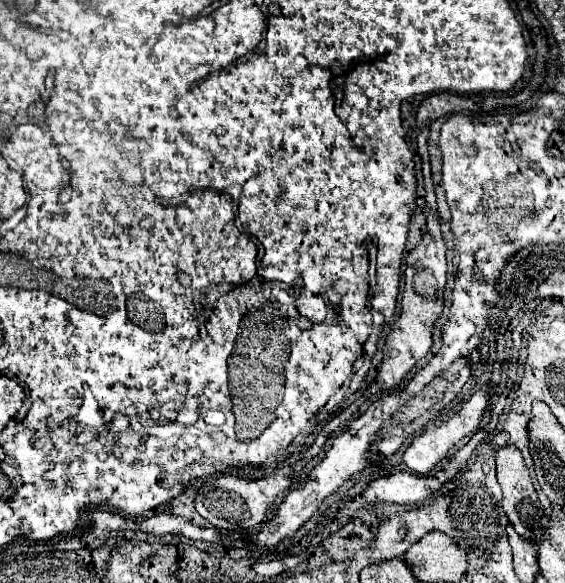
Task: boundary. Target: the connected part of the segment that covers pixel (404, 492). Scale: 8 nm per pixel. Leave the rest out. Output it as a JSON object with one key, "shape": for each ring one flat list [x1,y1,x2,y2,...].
{"shape":[[394,472,370,484,380,502,422,504,438,490,440,482,434,476,418,476,412,472]]}

